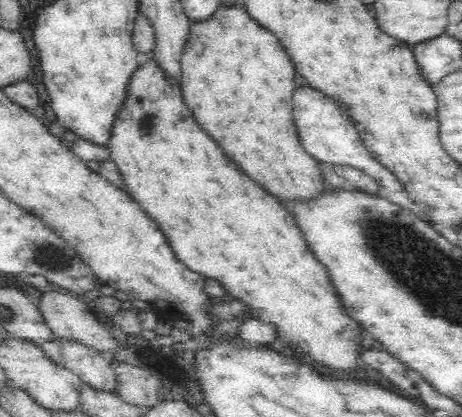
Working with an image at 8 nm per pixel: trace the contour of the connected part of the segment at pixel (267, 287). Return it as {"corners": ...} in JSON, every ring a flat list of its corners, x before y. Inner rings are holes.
{"corners":[[155,57,147,58,141,66,137,66,128,78,123,104,119,107,119,112,117,112,117,116,115,116,115,120,112,122,113,128,111,128,111,136,105,145,110,159,115,161,118,170,121,172,121,177,125,180,127,192,131,194,131,197,148,217,151,217,159,225,160,230,165,234,171,248,175,251,175,256,181,259,187,265,187,268,196,273,203,274,209,279,219,280,234,298,246,304,250,308,250,311,253,311,251,312,253,319,263,319,273,323,273,325,277,325,277,329,279,329,277,338,291,338,288,341,288,345,295,348,297,354,306,355,315,363,326,366,327,368,343,371,355,370,358,366,356,348,359,344,362,344,361,341,365,333,358,328,359,324,356,324,354,320,347,317,347,314,343,313,341,303,339,303,339,297,336,296,335,289,328,282,324,266,319,264,316,258,312,256,311,251,307,247,307,242,303,239,301,231,299,231,299,228,295,224,295,219,292,214,289,214,289,209,278,198,271,196,267,190,263,190,251,176,247,176,239,168,239,164,235,164,229,156,225,156,223,148,205,130,199,128,199,124,193,118,191,110,183,104,181,94,180,77,175,77,175,75,167,73]]}

